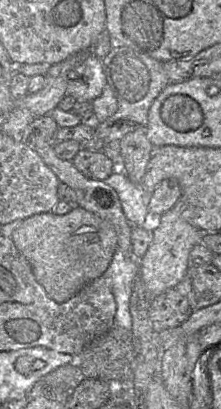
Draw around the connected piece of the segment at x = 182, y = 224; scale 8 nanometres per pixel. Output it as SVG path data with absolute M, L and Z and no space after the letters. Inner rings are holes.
M180 199L169 211L154 219L152 242L139 260L140 278L149 299L155 298L167 289L179 286L190 266L190 251L202 242L203 232L183 217L186 208L186 202Z

